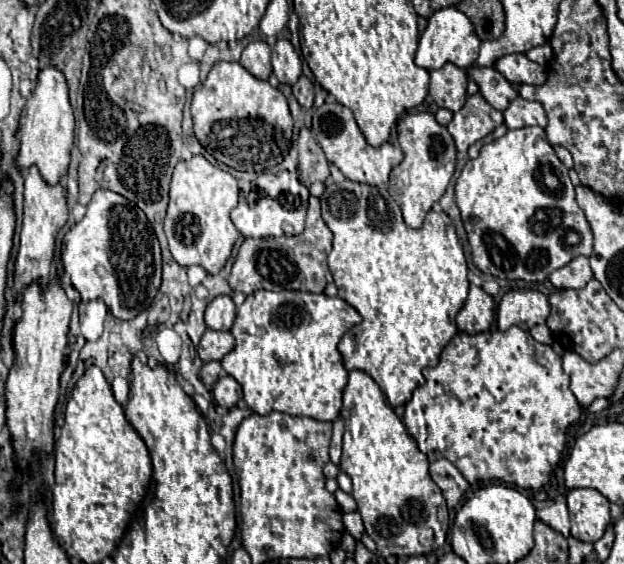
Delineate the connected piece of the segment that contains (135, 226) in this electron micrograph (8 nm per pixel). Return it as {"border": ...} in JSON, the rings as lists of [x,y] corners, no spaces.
{"border":[[[104,189],[94,193],[84,219],[64,235],[62,265],[82,303],[102,299],[108,311],[122,321],[146,311],[162,281],[160,245],[144,211],[130,205],[126,197]]]}

